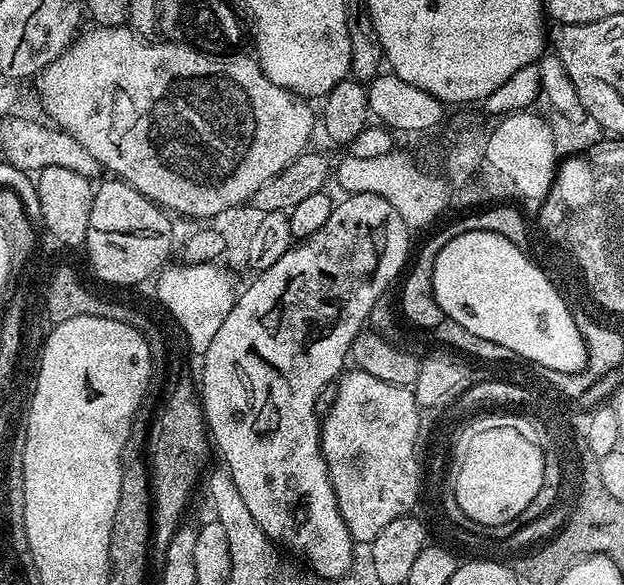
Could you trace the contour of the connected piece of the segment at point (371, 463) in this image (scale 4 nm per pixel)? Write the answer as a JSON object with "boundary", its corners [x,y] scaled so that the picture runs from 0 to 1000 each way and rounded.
{"boundary":[[[574,632],[551,634],[542,644],[540,658],[540,684],[514,718],[511,756],[518,762],[518,781],[530,812],[546,885],[563,908],[564,923],[588,933],[604,920],[604,913],[611,913],[611,906],[617,906],[617,899],[623,899],[623,892],[654,880],[671,860],[673,834],[667,829],[667,809],[673,790],[668,776],[660,774],[671,691],[657,662],[611,653],[611,646],[598,646],[598,639]]]}

